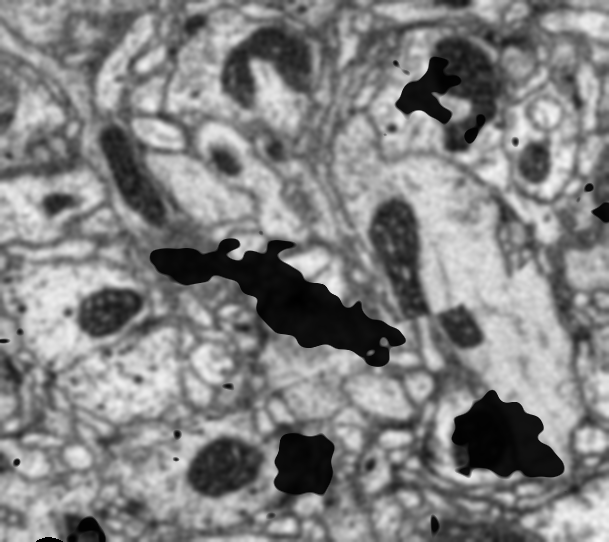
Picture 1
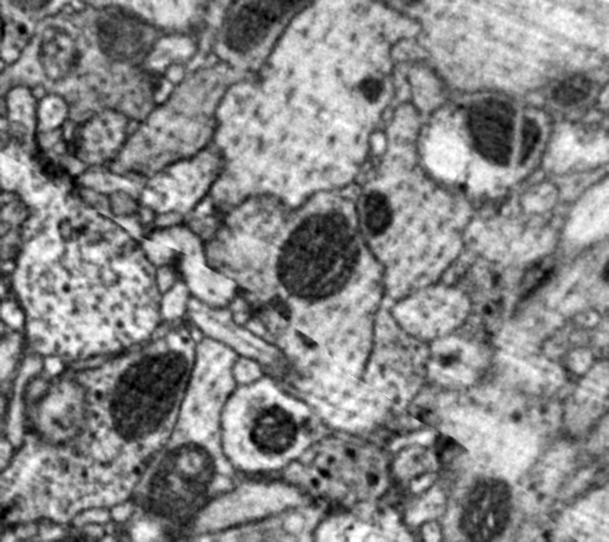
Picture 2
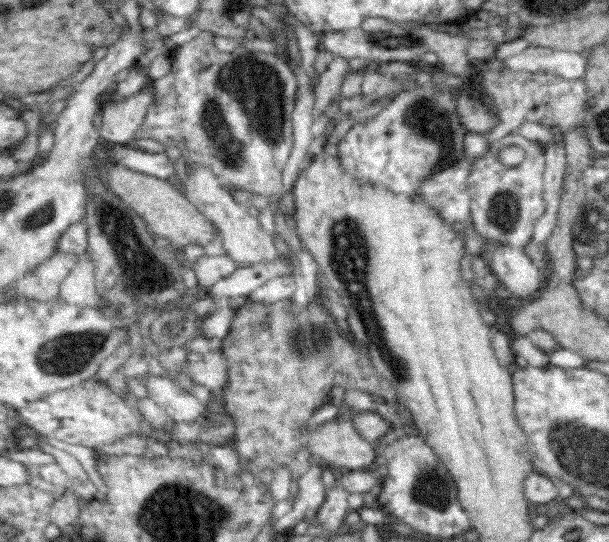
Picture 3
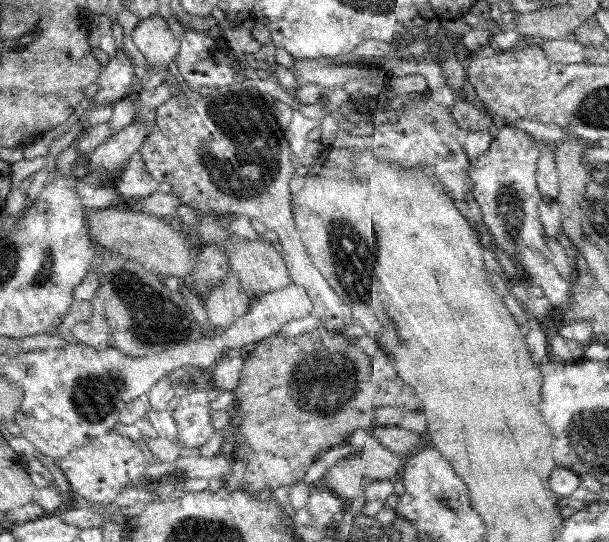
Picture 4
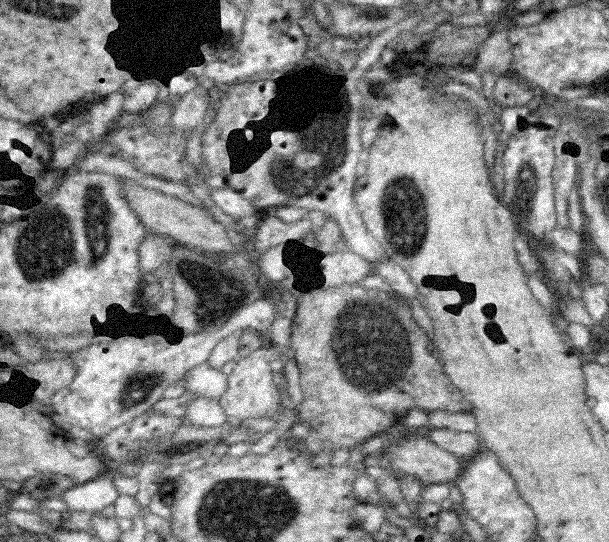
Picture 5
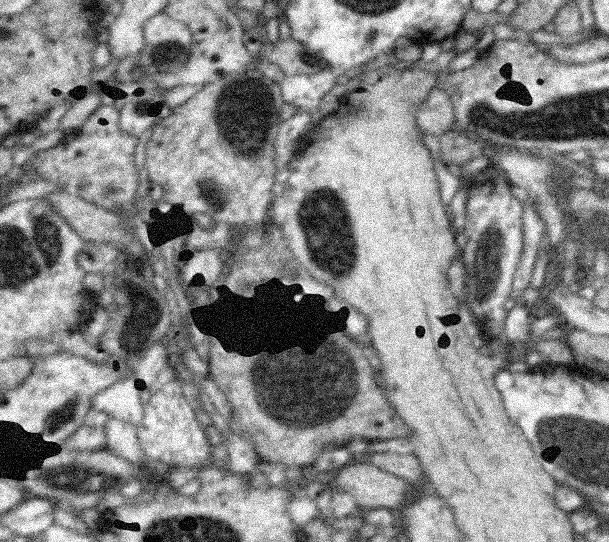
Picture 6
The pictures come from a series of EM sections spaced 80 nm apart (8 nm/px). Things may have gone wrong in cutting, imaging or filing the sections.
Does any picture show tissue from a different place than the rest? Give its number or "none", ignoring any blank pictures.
2

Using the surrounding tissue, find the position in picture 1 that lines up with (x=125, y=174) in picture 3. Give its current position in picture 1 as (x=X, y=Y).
(x=153, y=152)

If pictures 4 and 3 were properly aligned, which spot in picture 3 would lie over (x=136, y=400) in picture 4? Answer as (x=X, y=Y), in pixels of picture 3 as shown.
(x=111, y=359)

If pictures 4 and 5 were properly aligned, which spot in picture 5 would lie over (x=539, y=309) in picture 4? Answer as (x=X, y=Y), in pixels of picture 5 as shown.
(x=575, y=310)

